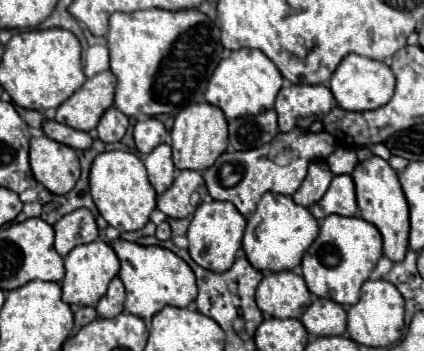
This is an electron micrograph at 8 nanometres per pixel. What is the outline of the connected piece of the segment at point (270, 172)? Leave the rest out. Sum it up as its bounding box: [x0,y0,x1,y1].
[202,128,336,216]

